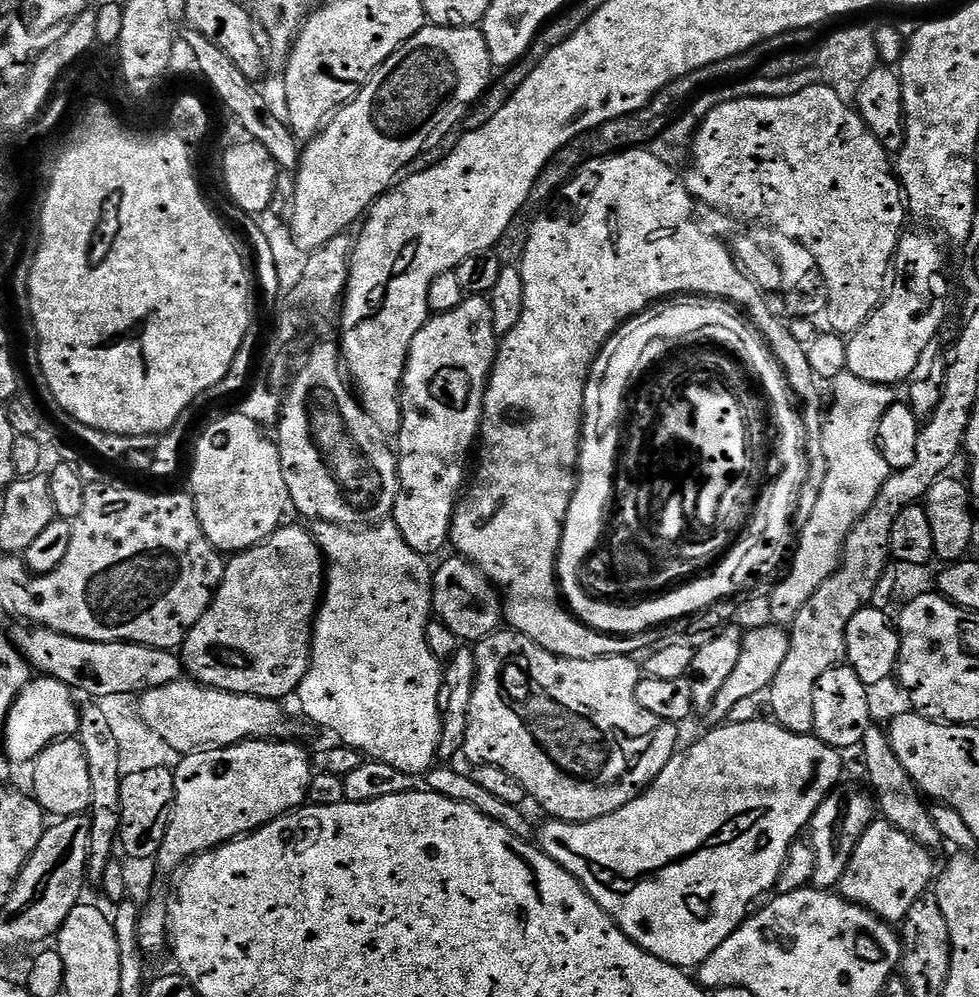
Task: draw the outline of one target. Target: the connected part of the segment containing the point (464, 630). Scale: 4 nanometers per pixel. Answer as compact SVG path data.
M452 554L449 560L435 565L432 573L432 610L435 619L454 630L457 641L485 640L502 624L502 604L492 591L494 588L488 577L471 560L465 560L459 554Z

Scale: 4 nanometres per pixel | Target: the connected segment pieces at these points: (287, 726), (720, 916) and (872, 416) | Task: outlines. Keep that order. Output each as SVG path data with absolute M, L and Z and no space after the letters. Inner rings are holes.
M181 678L168 684L164 688L151 688L148 692L141 692L138 696L138 711L142 722L146 726L150 726L150 730L154 730L154 734L158 734L158 738L162 738L170 746L174 746L174 750L178 750L181 754L187 754L203 749L205 746L209 748L229 748L232 744L241 744L243 740L271 740L273 738L288 738L293 735L292 724L284 717L285 705L278 700L267 700L261 696L251 696L250 694L242 694L239 696L237 692L223 692L217 688L208 688L204 684L197 684L195 680L191 678Z
M757 718L737 724L725 722L708 731L712 732L706 733L701 740L694 741L689 748L681 747L676 755L670 758L670 762L666 762L656 779L635 800L622 806L622 810L614 810L614 814L606 814L606 818L581 824L548 818L543 821L545 824L541 828L539 825L538 828L540 851L545 852L554 862L558 862L558 866L566 869L588 891L590 898L594 898L594 902L602 906L602 910L616 927L621 928L642 950L654 954L654 958L685 970L699 969L700 964L706 962L706 958L710 958L710 954L714 954L714 950L718 950L718 946L722 946L726 938L730 938L732 931L748 919L753 907L751 904L763 892L771 893L775 889L782 862L786 862L786 850L790 850L802 830L807 829L812 815L818 810L825 796L829 796L832 789L841 783L840 775L844 772L844 760L840 757L843 755L837 749L823 744L815 734L794 734L768 718Z
M845 370L831 381L832 387L832 409L827 409L826 419L822 428L822 450L826 454L828 469L826 470L826 483L822 485L822 494L818 494L818 502L814 506L814 514L810 514L810 522L799 529L800 545L796 548L796 557L792 560L792 569L788 577L777 586L771 589L768 596L772 619L777 625L791 625L792 619L806 606L810 594L830 578L840 567L840 558L844 555L844 539L850 534L850 530L874 506L874 498L878 498L878 490L890 475L890 469L886 458L876 448L876 423L886 414L891 404L897 403L898 396L895 396L893 389L887 384L875 384L858 378L854 373Z

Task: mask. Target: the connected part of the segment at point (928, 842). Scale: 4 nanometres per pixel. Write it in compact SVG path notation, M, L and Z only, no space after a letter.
M873 726L866 730L862 745L863 752L864 768L868 771L867 783L870 785L879 815L898 830L910 834L910 838L917 840L923 848L936 850L936 847L941 847L942 841L932 821L929 805L916 783L910 778L910 774L906 774L906 766L898 762L898 754L894 754L888 741L887 731L883 727Z

